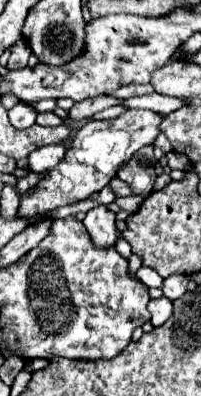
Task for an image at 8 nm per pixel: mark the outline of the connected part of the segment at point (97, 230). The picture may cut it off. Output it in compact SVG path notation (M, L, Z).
M104 205L94 207L92 211L86 213L86 231L92 239L92 243L98 249L108 249L114 247L118 241L118 229L114 225L116 215L112 211L108 211Z

